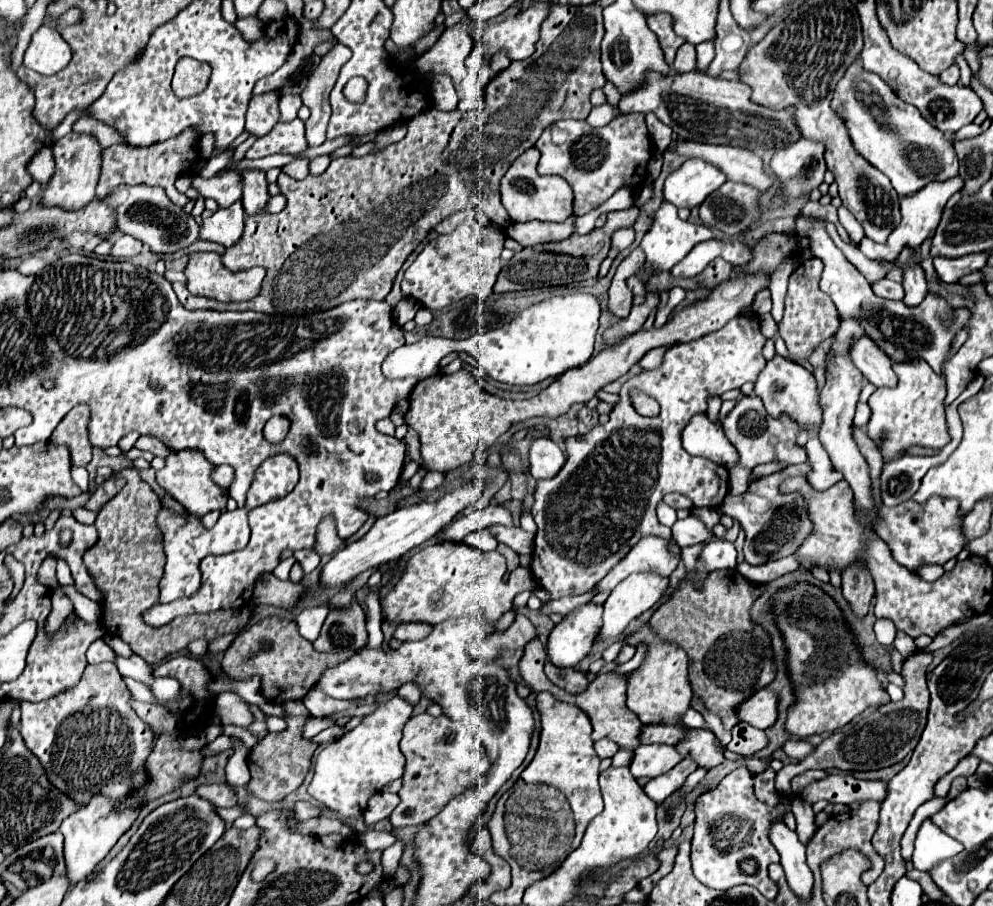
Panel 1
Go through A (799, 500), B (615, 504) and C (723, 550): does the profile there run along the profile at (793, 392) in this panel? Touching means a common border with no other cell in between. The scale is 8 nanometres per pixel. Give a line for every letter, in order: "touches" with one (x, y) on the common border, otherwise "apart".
A: apart
B: touches (760, 372)
C: apart

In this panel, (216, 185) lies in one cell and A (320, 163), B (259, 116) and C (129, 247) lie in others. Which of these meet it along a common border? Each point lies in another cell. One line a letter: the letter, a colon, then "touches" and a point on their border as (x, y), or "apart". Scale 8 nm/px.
A: apart
B: apart
C: apart

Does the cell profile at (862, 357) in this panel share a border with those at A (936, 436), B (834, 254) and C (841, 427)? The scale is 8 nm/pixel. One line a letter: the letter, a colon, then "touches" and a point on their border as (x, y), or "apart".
A: touches (896, 377)
B: touches (879, 347)
C: touches (857, 368)

